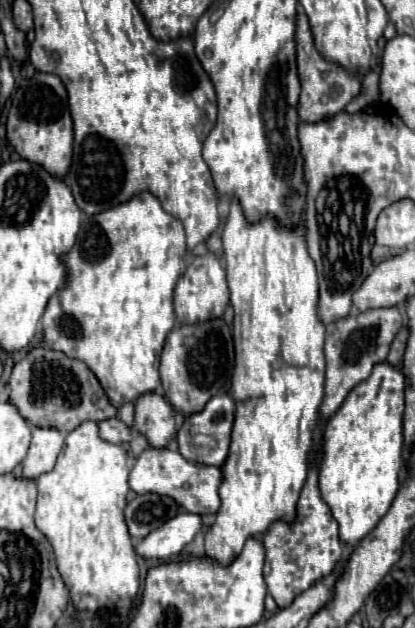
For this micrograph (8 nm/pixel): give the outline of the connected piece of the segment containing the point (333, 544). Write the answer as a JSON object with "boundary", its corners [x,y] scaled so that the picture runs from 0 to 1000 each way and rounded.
{"boundary":[[[752,747],[737,772],[718,795],[718,823],[708,833],[660,833],[636,849],[631,865],[641,874],[636,925],[646,944],[660,951],[670,967],[694,967],[728,941],[752,935],[776,919],[795,916],[824,893],[824,868],[814,858],[814,833],[805,830],[790,804],[776,798],[766,782],[766,750]]]}

